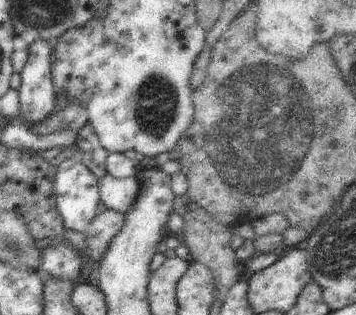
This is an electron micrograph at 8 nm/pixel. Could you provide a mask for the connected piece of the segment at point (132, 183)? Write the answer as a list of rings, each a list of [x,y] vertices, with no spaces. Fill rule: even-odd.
[[[107,173],[99,180],[99,189],[101,200],[107,209],[126,213],[138,197],[139,176],[118,178]]]

